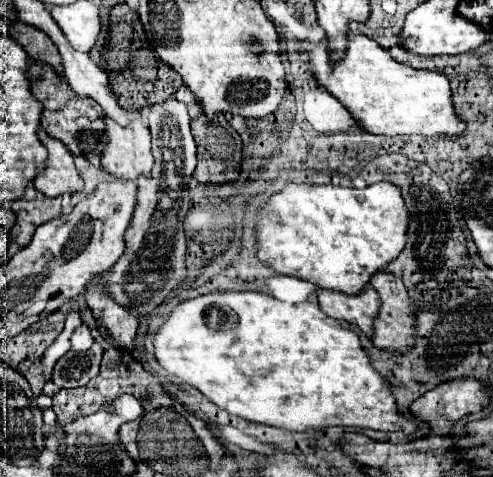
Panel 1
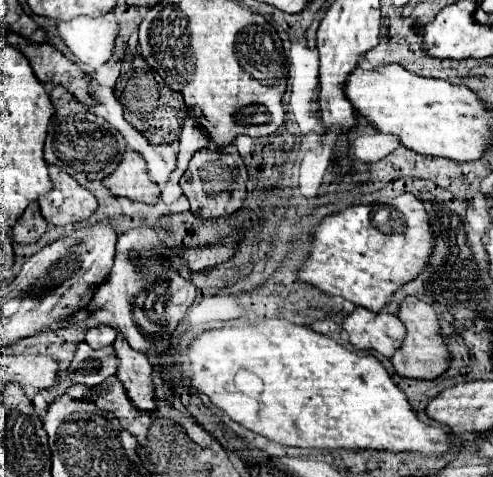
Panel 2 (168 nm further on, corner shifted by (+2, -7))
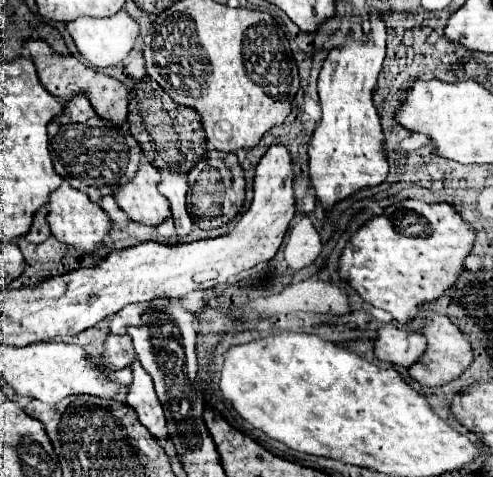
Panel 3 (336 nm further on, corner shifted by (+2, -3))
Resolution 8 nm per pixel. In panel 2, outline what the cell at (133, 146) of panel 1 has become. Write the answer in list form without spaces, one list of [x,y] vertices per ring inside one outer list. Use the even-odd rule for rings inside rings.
[[[133,150],[125,152],[117,170],[109,178],[105,178],[103,184],[111,190],[113,196],[129,198],[133,202],[157,204],[161,196],[159,186],[149,180],[145,160]]]

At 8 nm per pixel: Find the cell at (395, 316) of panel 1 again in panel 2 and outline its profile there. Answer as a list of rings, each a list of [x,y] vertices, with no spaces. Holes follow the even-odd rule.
[[[409,296],[401,304],[399,320],[407,328],[407,338],[405,338],[403,346],[391,358],[391,362],[395,366],[395,372],[403,378],[415,378],[415,380],[435,380],[435,378],[439,378],[449,368],[451,350],[447,348],[447,342],[443,340],[437,312],[429,304]]]

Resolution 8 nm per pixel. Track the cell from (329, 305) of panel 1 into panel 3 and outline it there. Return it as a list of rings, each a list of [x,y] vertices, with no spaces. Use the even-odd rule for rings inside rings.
[[[383,324],[379,336],[375,338],[375,356],[383,362],[391,362],[409,368],[423,354],[425,340],[423,334],[405,332],[393,324]]]

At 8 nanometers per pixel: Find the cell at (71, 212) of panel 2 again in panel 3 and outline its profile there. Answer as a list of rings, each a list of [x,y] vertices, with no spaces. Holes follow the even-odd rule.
[[[63,178],[63,184],[57,190],[53,190],[49,196],[47,222],[51,226],[53,236],[75,250],[81,250],[81,256],[95,252],[103,244],[103,236],[111,228],[109,214],[103,208],[99,208],[95,202],[91,202],[85,192],[73,188],[65,178]]]

